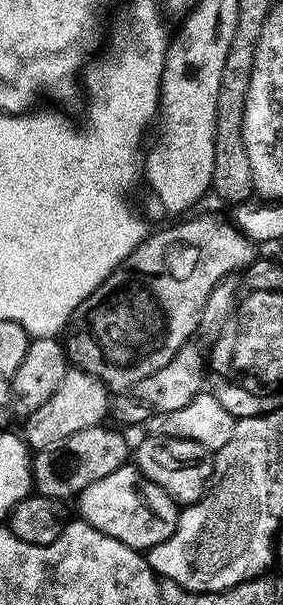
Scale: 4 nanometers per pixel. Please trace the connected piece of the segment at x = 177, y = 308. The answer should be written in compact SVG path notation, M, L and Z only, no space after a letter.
M198 214L195 218L189 218L175 221L178 222L175 226L166 226L163 230L156 231L155 234L153 231L90 293L90 297L82 302L80 309L77 311L76 323L78 322L78 331L71 336L70 342L68 341L69 361L77 364L81 369L87 370L89 374L95 374L105 384L107 390L111 392L121 392L132 388L132 384L137 384L139 380L144 380L144 376L152 376L152 372L157 372L158 369L164 368L164 364L168 364L168 360L172 360L172 356L176 356L176 352L180 352L182 345L191 341L197 335L201 309L204 308L204 304L207 303L208 296L216 288L216 284L220 280L224 280L225 277L245 271L246 267L255 261L255 243L251 242L245 234L235 229L233 225L227 224L225 226L214 214Z

